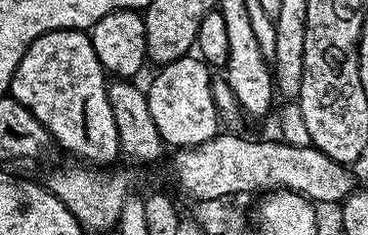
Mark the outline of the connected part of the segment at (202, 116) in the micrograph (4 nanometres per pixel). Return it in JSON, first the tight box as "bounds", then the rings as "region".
{"bounds":[146,55,216,149],"region":[[[189,55],[174,59],[174,63],[163,66],[149,85],[146,96],[150,115],[162,135],[165,146],[176,149],[191,149],[216,136],[216,97],[212,94],[212,73],[209,65],[199,56]]]}

